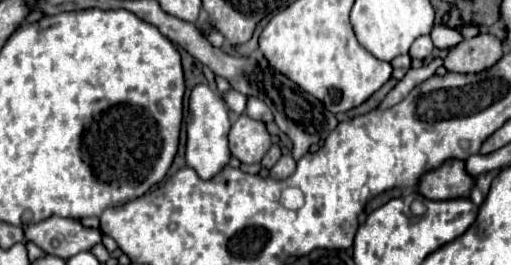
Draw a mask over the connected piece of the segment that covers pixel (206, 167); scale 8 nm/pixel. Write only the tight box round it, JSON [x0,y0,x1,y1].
[187,84,229,180]

